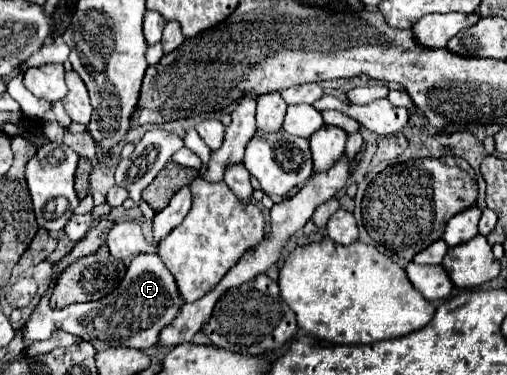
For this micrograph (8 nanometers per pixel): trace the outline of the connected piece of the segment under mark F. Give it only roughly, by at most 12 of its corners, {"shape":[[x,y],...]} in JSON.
{"shape":[[158,254],[130,262],[122,302],[92,316],[50,308],[56,280],[20,328],[24,348],[64,330],[92,342],[146,350],[184,304]]}

